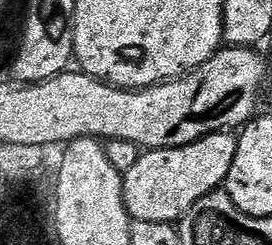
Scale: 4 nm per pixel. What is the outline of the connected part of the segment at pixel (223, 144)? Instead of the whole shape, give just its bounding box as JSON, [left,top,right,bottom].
[123,131,237,224]

